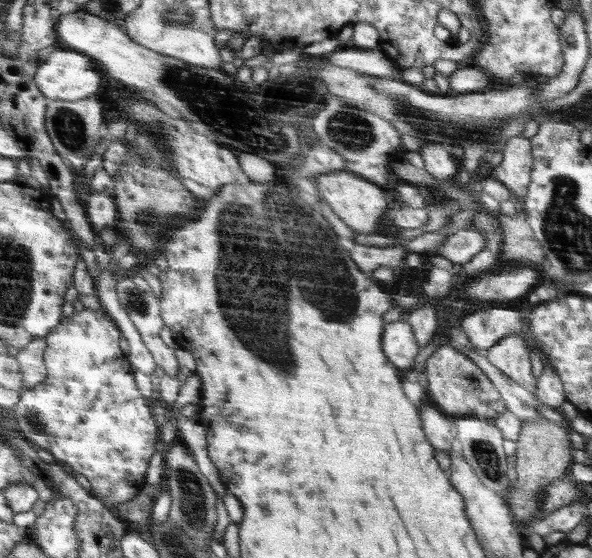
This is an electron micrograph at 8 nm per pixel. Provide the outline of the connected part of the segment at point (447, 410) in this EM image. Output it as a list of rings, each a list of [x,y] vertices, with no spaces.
[[[441,344],[439,348],[427,359],[425,364],[427,375],[427,388],[431,393],[431,402],[447,416],[475,415],[475,408],[481,404],[489,404],[499,400],[500,393],[492,384],[490,378],[481,371],[475,361],[463,355],[455,347]]]

